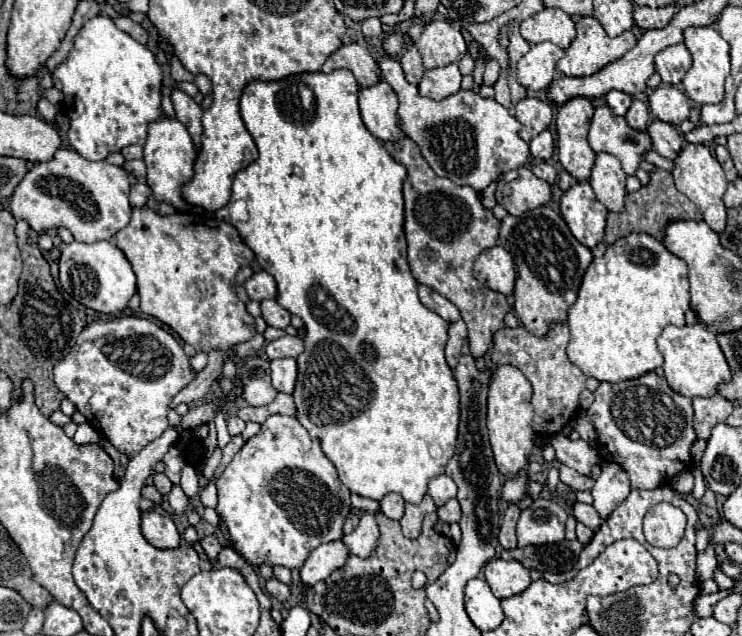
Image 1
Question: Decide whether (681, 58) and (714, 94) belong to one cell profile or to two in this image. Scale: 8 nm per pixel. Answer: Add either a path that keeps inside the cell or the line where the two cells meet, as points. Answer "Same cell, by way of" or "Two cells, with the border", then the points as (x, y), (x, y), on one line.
Two cells, with the border (681, 87), (683, 77), (685, 77), (693, 64), (691, 52), (687, 49), (684, 42)

